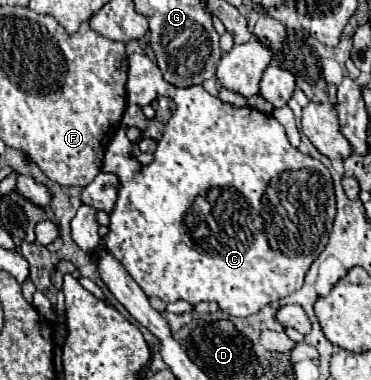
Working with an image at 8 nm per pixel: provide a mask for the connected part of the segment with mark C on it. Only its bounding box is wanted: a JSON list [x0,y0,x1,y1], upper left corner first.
[103,55,335,317]

